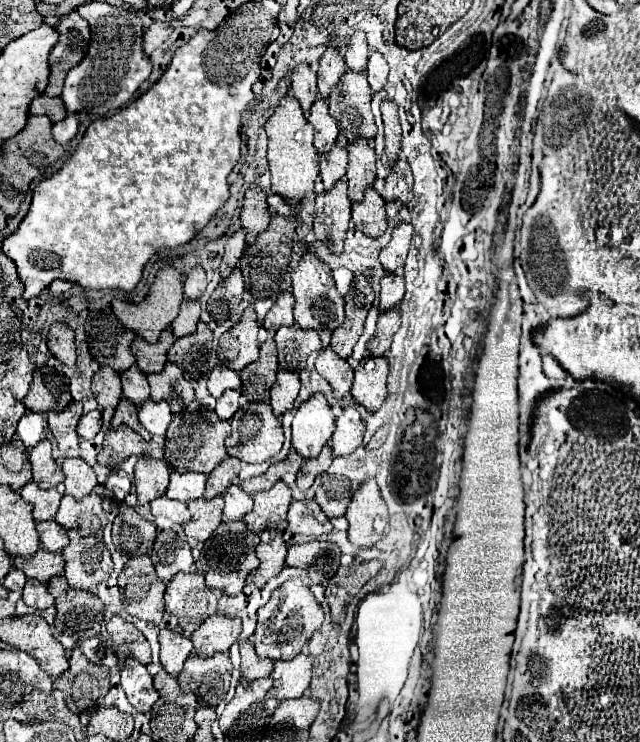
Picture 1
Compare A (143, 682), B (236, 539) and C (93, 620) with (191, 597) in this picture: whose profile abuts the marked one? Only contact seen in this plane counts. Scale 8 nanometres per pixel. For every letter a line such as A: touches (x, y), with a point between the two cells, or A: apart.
A: apart
B: touches (205, 582)
C: apart

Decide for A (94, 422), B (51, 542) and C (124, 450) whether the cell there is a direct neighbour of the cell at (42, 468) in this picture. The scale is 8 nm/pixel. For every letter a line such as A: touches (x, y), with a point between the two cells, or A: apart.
A: apart
B: apart
C: apart

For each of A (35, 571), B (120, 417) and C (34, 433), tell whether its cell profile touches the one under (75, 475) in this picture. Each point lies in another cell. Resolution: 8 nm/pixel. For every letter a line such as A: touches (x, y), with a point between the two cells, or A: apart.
A: apart
B: apart
C: apart

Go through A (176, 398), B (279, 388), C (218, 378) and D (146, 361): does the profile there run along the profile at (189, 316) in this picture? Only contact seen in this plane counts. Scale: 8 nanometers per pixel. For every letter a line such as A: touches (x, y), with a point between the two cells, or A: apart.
A: apart
B: apart
C: apart
D: touches (172, 333)

